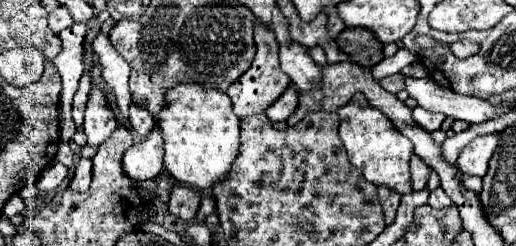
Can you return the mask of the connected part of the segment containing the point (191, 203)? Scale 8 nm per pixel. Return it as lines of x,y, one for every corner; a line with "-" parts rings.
175,184
173,186
173,192
171,192
171,200
169,200
169,212
181,220
193,220
197,208
199,208
199,192
187,188
187,186
181,186
181,184

